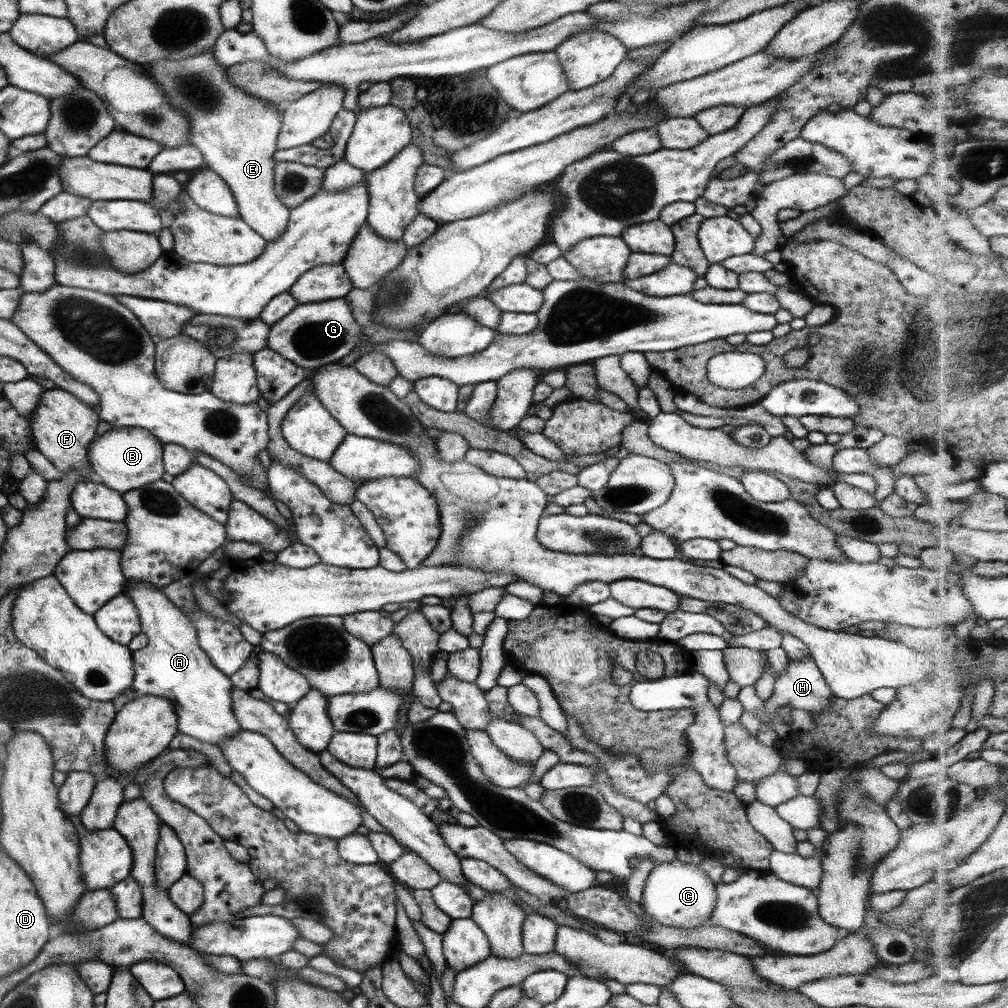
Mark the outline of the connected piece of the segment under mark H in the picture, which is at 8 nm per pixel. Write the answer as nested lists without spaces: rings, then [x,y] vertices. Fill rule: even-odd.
[[[812,657],[792,659],[788,667],[775,676],[773,694],[765,701],[764,711],[774,715],[787,707],[823,712],[829,710],[830,696],[830,688]]]

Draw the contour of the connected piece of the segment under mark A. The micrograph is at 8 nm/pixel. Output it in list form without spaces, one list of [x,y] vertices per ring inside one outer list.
[[[126,580],[126,586],[122,593],[132,599],[132,603],[138,609],[140,617],[141,632],[146,634],[149,643],[142,650],[132,651],[134,661],[134,681],[130,689],[123,693],[118,703],[131,702],[142,696],[160,696],[172,702],[174,711],[178,718],[178,732],[192,736],[206,742],[207,744],[218,745],[226,738],[241,732],[238,720],[234,715],[232,706],[233,684],[227,674],[220,672],[211,661],[211,658],[200,648],[198,644],[198,634],[195,626],[192,626],[190,618],[185,615],[180,608],[176,607],[172,601],[162,592],[162,589],[140,580]]]

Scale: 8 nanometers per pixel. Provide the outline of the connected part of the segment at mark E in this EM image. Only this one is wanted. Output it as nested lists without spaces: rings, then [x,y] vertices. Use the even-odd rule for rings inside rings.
[[[214,46],[194,56],[181,59],[160,59],[150,63],[146,75],[157,82],[166,99],[178,110],[188,112],[190,118],[189,143],[196,147],[204,157],[204,163],[228,184],[238,206],[239,218],[267,242],[275,242],[288,227],[290,209],[280,202],[275,193],[274,155],[277,148],[277,136],[282,126],[283,107],[257,97],[256,95],[230,83],[227,70],[214,59]]]

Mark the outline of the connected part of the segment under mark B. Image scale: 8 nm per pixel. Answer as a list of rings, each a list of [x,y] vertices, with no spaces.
[[[113,427],[97,435],[90,443],[87,454],[92,477],[121,495],[161,480],[165,472],[162,456],[163,443],[140,427]]]

